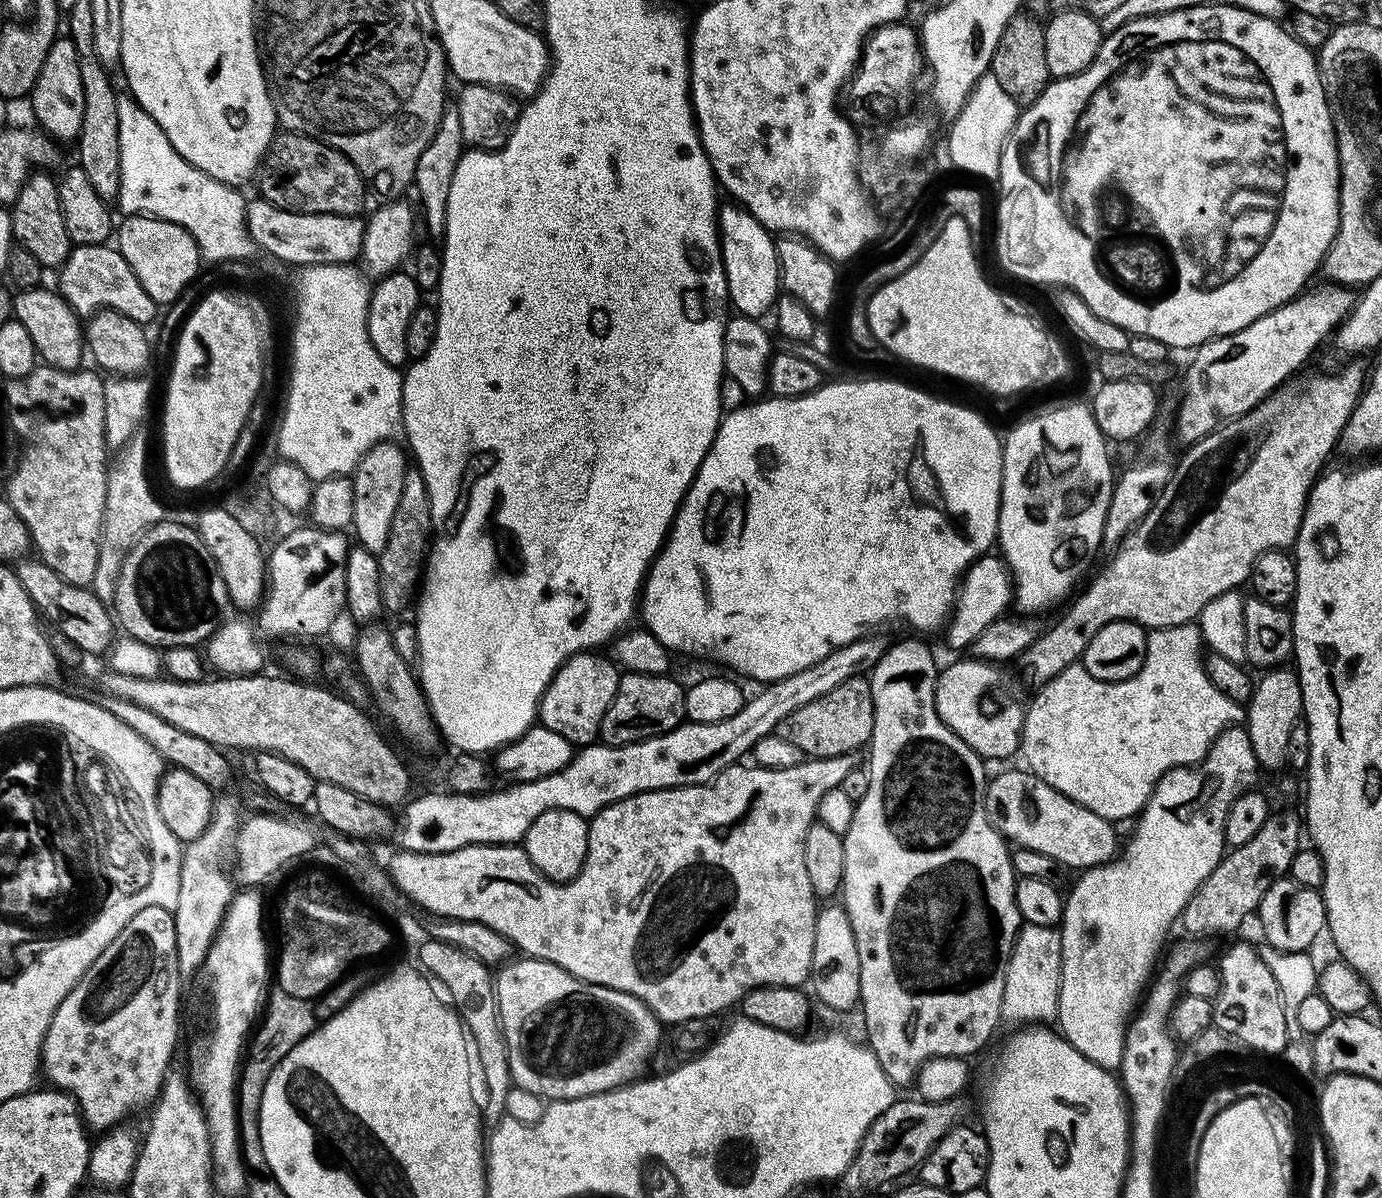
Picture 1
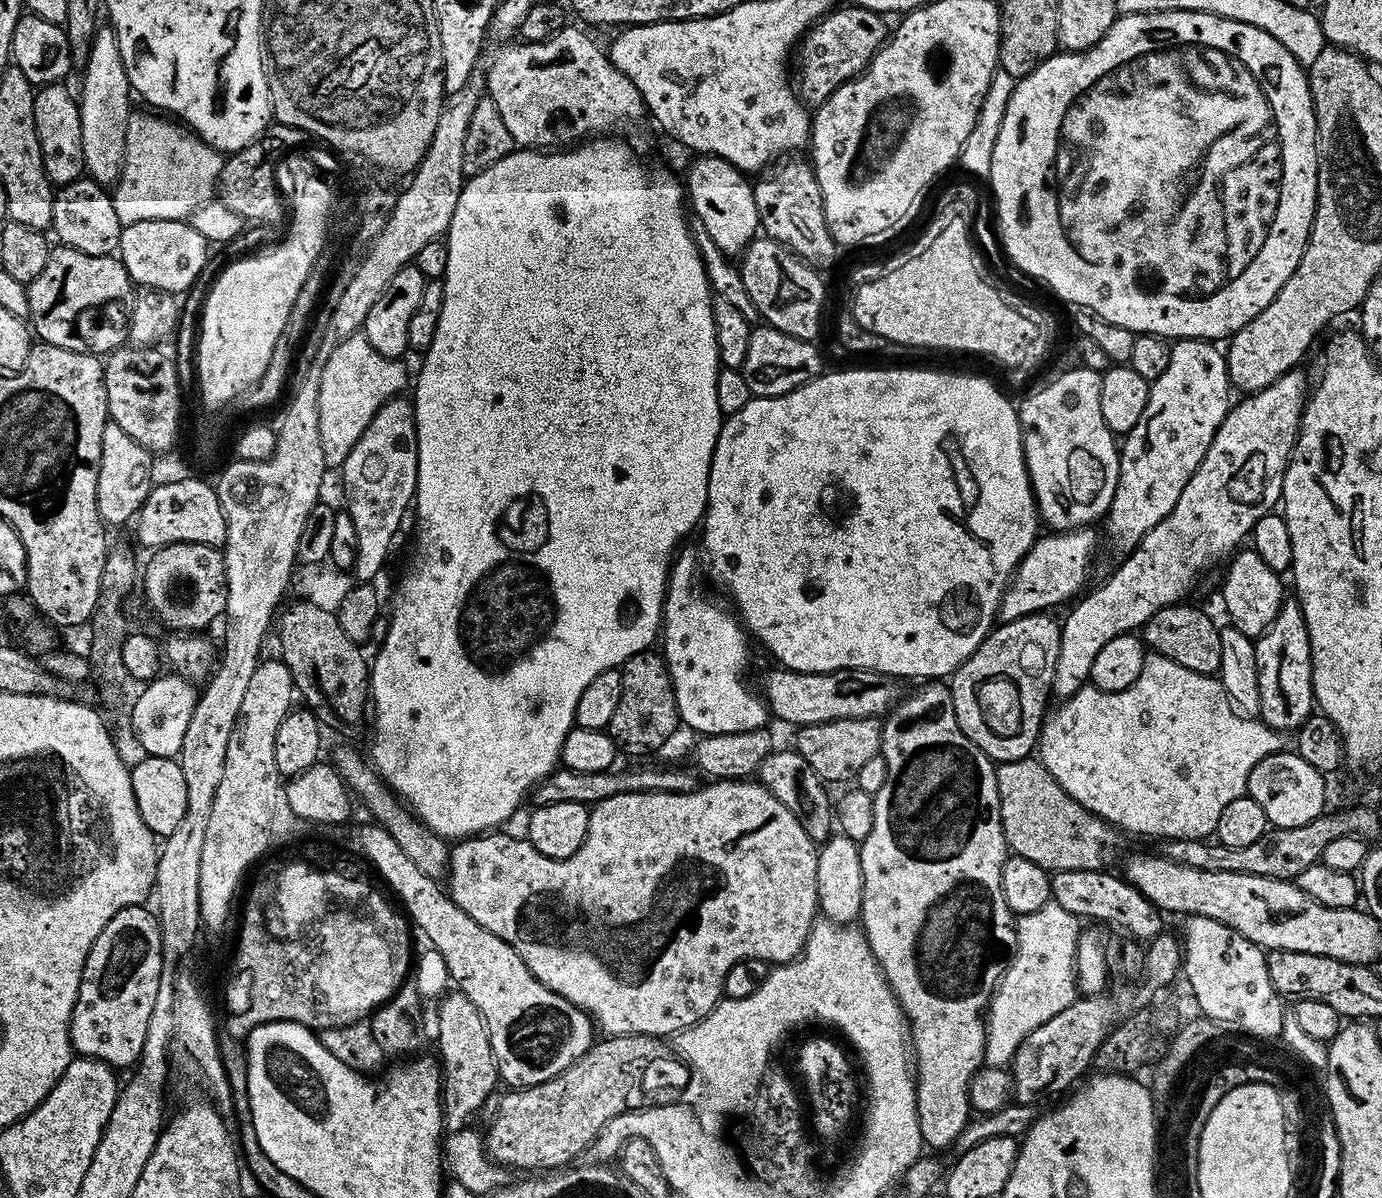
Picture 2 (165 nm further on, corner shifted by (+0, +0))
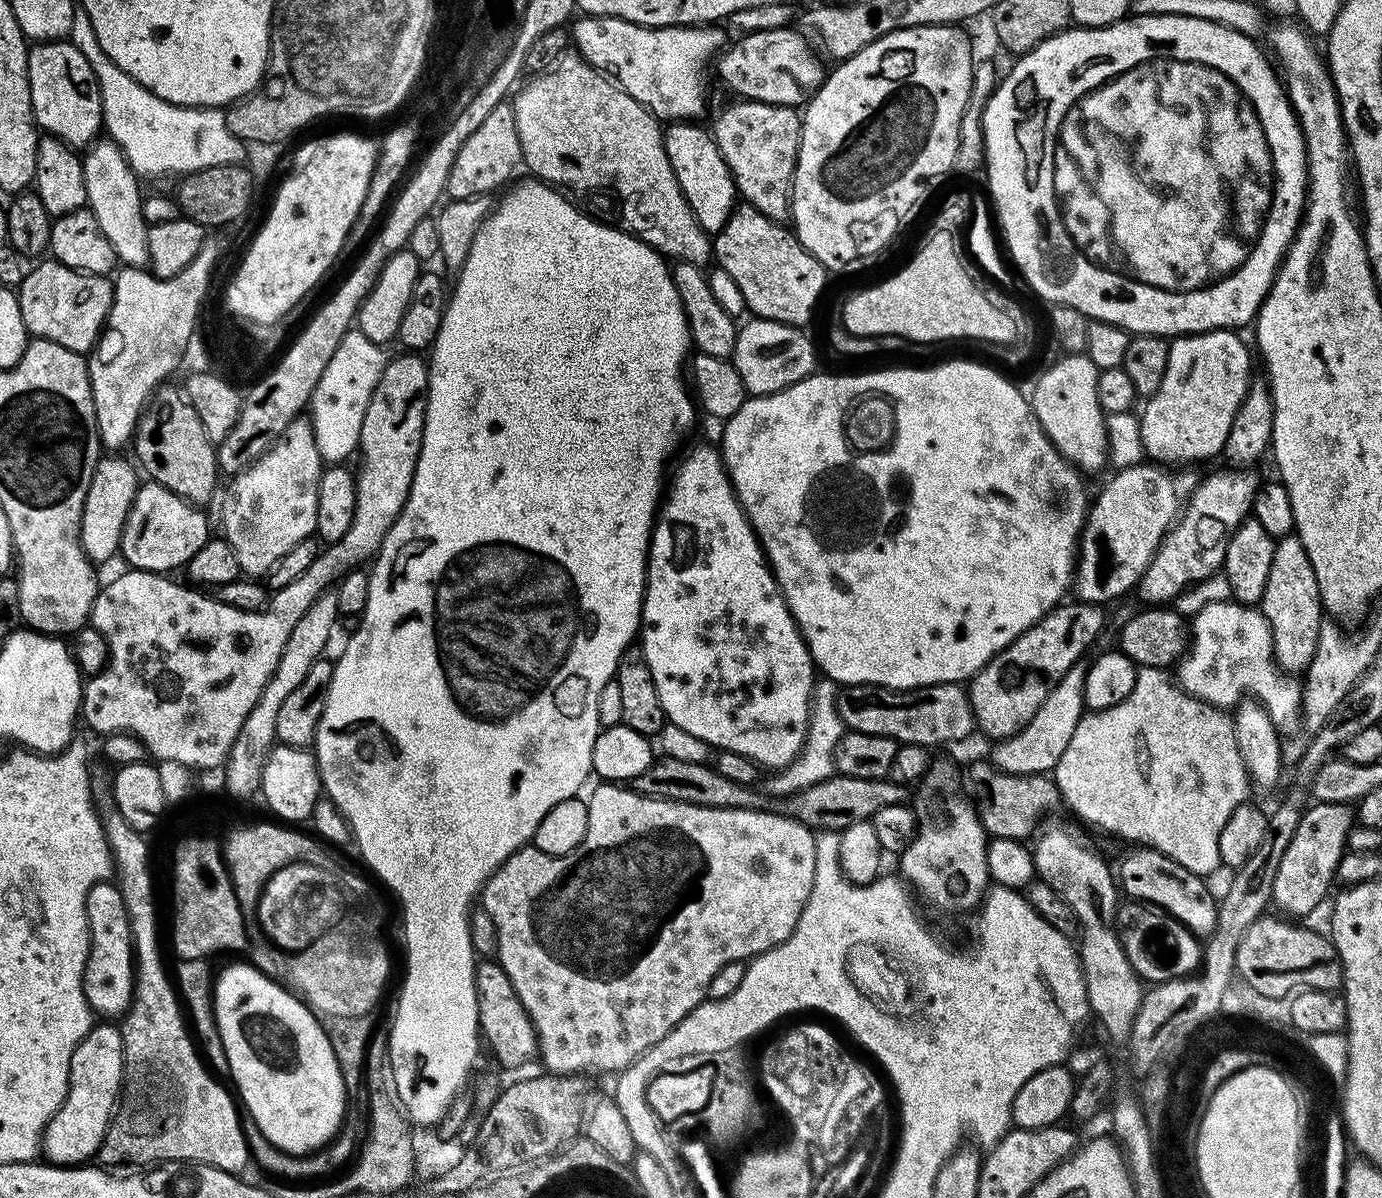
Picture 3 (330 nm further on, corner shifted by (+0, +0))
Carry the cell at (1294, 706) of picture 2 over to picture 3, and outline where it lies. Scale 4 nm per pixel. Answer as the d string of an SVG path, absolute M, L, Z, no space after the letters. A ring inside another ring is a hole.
M1293 534L1276 541L1274 559L1270 566L1270 578L1259 602L1259 610L1266 618L1272 635L1276 665L1289 674L1303 673L1312 665L1314 650L1318 646L1321 624L1326 613L1320 603L1318 578L1314 578L1314 566L1306 555L1300 537Z

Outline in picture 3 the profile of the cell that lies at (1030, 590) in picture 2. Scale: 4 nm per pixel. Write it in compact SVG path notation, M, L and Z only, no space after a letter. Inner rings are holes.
M1155 462L1130 465L1119 469L1097 496L1095 493L1074 565L1074 592L1076 588L1081 601L1104 606L1107 600L1116 600L1139 585L1164 535L1182 511L1182 498L1191 496L1198 483L1195 471L1177 471L1176 480L1168 472Z

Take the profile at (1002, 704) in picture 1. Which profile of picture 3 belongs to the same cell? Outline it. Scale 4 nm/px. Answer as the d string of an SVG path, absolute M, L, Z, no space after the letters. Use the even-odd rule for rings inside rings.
M1065 603L1046 613L1033 628L1014 638L1010 646L1002 649L989 664L982 666L982 670L976 673L967 685L970 706L976 715L976 727L981 733L984 731L986 735L993 736L993 741L1005 740L1007 736L1022 730L1022 726L1026 726L1026 722L1030 722L1030 718L1038 714L1046 694L1064 677L1066 670L1081 663L1085 659L1084 651L1099 638L1100 631L1104 628L1105 609L1099 604L1075 603Z

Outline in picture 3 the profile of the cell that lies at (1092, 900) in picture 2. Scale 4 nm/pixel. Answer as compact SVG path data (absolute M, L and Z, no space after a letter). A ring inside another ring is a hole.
M1121 903L1115 909L1114 927L1120 936L1120 944L1124 947L1124 953L1130 962L1130 966L1136 971L1141 981L1151 982L1152 984L1164 984L1168 980L1179 980L1183 977L1191 976L1199 969L1202 963L1202 944L1189 928L1169 918L1163 911L1153 910L1143 903L1124 903Z

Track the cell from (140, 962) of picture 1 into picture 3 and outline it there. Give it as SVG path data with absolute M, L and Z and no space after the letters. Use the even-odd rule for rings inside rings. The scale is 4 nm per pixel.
M115 883L95 884L89 890L86 894L86 918L88 919L88 960L84 964L86 1002L97 1017L123 1017L128 1007L132 1005L132 989L136 986L136 965L126 906Z

